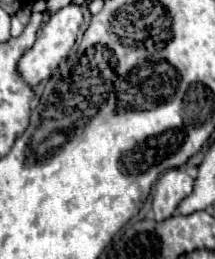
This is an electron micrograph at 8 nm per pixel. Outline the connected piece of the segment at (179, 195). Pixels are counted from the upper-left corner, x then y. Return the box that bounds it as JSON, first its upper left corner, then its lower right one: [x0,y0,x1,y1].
[152,169,194,221]

